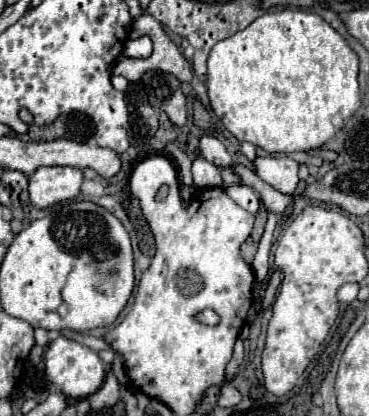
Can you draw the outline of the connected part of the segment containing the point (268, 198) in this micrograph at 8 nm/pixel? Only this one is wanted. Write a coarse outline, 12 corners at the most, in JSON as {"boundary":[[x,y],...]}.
{"boundary":[[235,165],[245,185],[259,193],[269,211],[283,213],[289,197],[263,183],[247,167]]}

